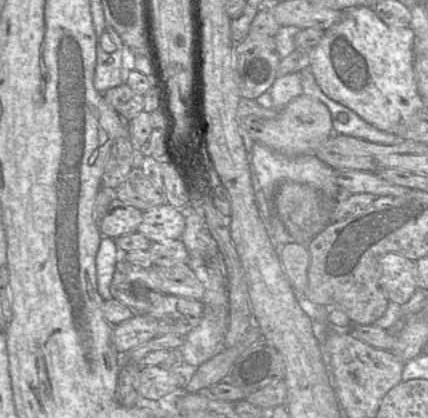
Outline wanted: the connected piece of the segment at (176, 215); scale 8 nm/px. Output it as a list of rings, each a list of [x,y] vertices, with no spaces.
[[[167,202],[142,212],[142,220],[137,232],[153,242],[180,239],[185,228],[185,218],[181,209]]]

